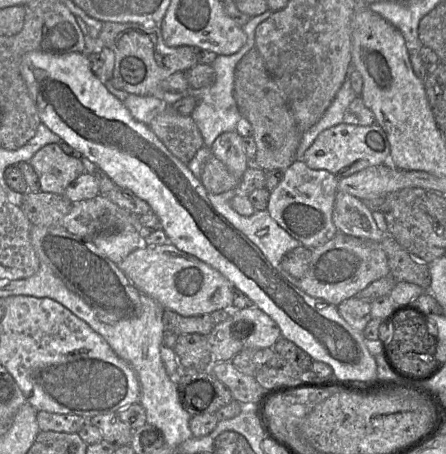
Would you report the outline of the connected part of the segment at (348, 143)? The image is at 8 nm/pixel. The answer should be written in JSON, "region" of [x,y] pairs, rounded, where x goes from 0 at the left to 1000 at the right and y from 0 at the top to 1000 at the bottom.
{"region":[[[767,269],[722,289],[684,333],[677,357],[697,372],[729,374],[760,396],[825,368],[868,361],[872,348],[872,313],[850,275],[807,278]]]}

